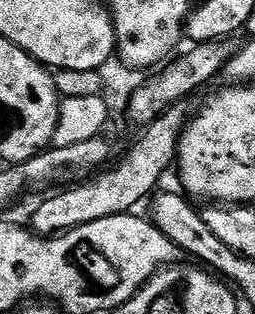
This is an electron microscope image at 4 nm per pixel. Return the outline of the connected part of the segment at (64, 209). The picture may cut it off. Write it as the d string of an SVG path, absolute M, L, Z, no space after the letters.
M182 104L171 105L153 124L146 126L140 132L143 134L136 139L135 146L124 155L119 169L108 168L86 180L89 182L85 185L77 185L73 189L64 188L59 191L64 193L41 202L31 217L30 228L40 237L54 237L81 227L85 223L97 223L97 219L109 219L113 215L138 210L138 205L143 200L144 204L160 188L159 180L170 169L172 172L176 164L179 140L183 137L183 130L188 123L188 118L183 117L183 108Z

